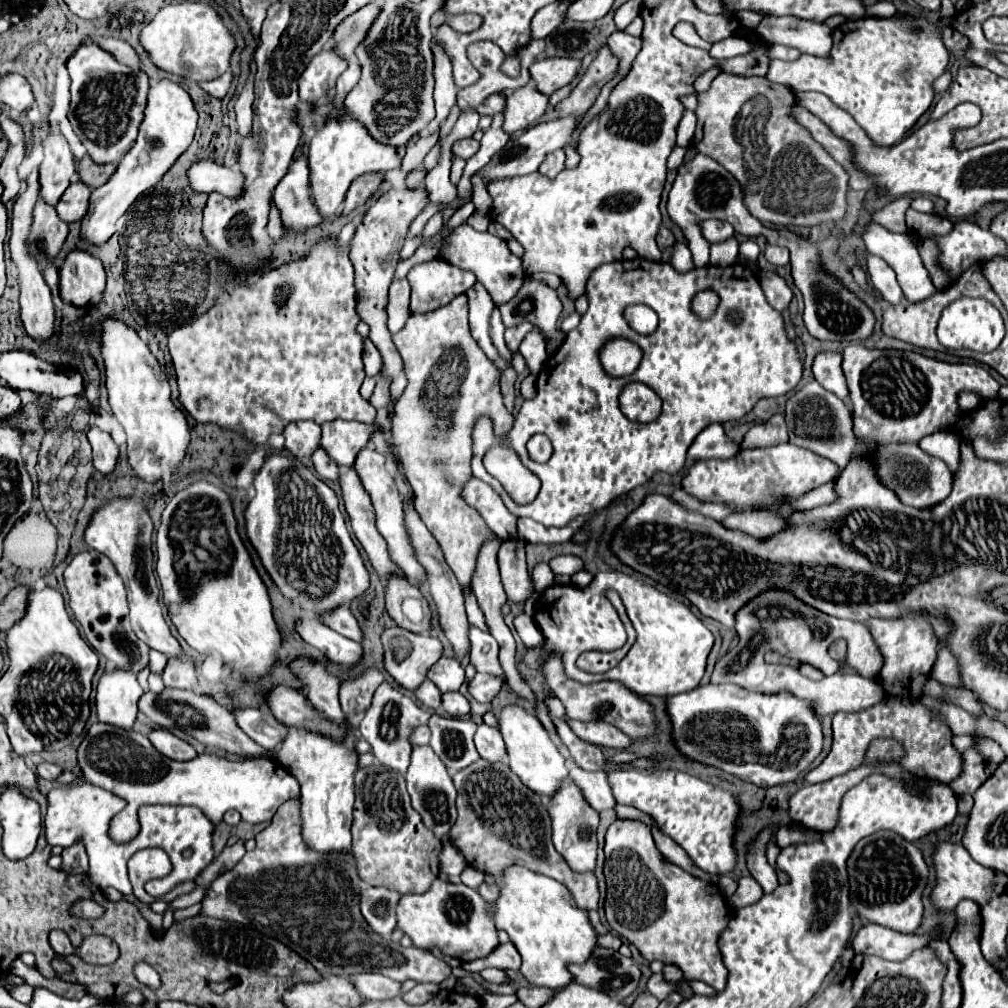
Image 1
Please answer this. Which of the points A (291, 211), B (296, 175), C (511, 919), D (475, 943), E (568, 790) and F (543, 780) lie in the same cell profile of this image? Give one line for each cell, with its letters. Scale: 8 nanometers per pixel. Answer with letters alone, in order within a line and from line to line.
A B
C
D
E
F

